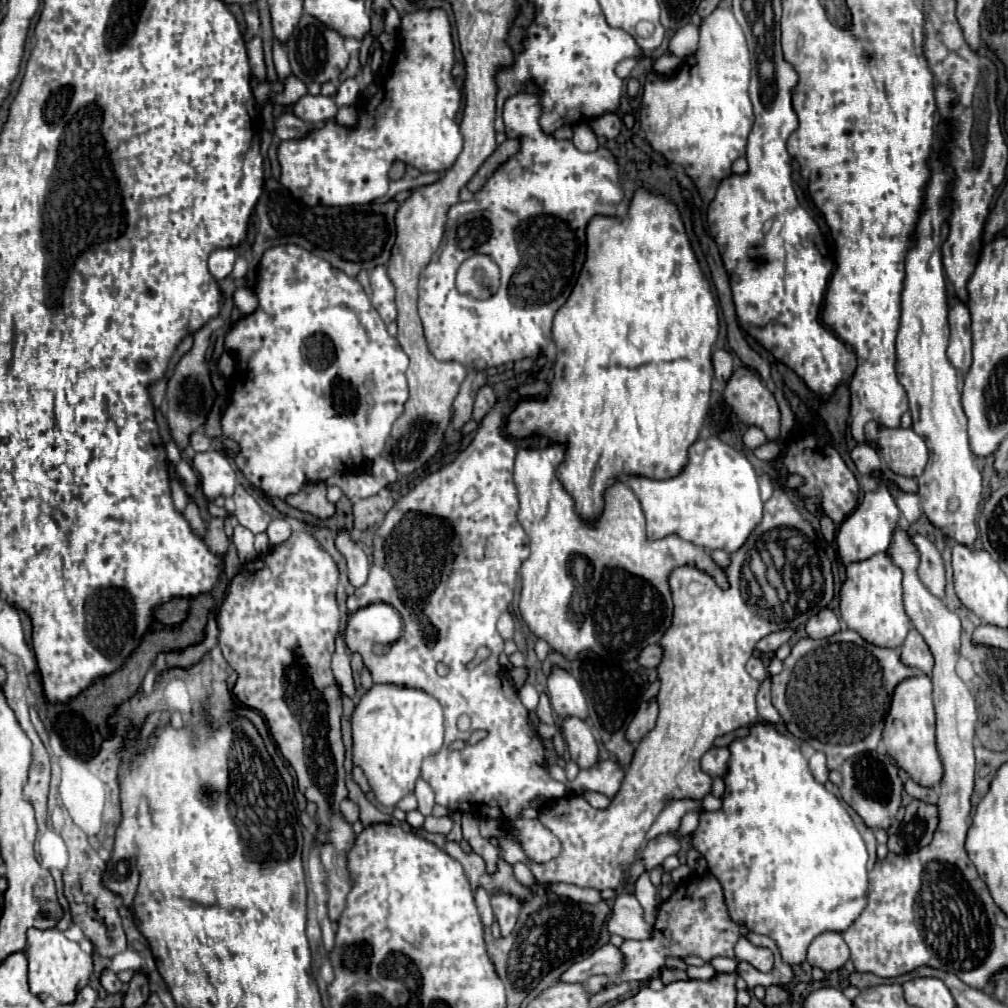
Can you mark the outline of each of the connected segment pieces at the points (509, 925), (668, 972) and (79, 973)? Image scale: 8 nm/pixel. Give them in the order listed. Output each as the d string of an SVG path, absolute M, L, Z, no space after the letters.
M493 895L491 905L493 905L493 911L495 911L497 923L501 927L501 937L507 937L515 927L521 905L515 897L509 897L509 895Z
M663 969L659 977L661 977L661 981L667 985L667 983L671 983L671 981L687 979L687 973L685 973L685 971L681 971L681 969Z
M29 929L27 931L27 959L29 959L29 987L31 993L39 999L53 997L57 1003L73 1003L77 991L87 985L89 975L93 973L93 959L87 955L79 943L69 941L59 929Z

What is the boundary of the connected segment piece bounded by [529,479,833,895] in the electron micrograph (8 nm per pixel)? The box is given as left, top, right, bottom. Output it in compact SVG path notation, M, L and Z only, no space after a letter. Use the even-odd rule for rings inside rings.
M779 479L773 483L773 489L775 491L773 491L771 499L765 501L763 523L759 525L757 533L765 533L765 529L775 529L775 533L767 533L767 537L759 537L759 545L755 545L755 549L745 549L745 545L743 545L739 551L735 551L731 555L731 565L725 567L725 577L729 581L727 589L719 587L709 573L705 573L693 565L681 565L669 573L669 587L671 587L671 595L673 595L673 621L671 621L671 627L663 633L663 637L659 641L659 647L663 649L663 659L657 667L657 675L661 681L661 689L657 695L657 703L659 703L657 725L635 747L635 755L633 755L631 765L625 771L621 789L605 811L593 809L581 795L567 795L561 799L559 807L545 809L539 815L541 823L559 837L563 851L559 857L555 857L543 865L529 863L529 869L533 871L533 875L539 881L539 887L535 887L537 893L541 893L541 895L545 893L541 889L541 883L547 883L547 881L563 881L563 883L571 883L577 887L591 887L591 889L599 889L599 891L601 889L619 889L627 865L631 865L637 851L643 847L645 835L647 835L649 827L653 825L653 821L657 819L657 815L661 813L663 805L667 805L667 801L671 801L673 797L675 799L683 799L683 797L703 799L711 791L711 777L707 773L703 773L699 767L703 753L707 749L711 749L713 741L719 735L731 733L739 727L747 727L747 725L753 725L755 721L759 721L759 715L755 709L755 695L757 695L757 689L761 687L761 681L753 679L745 671L745 663L753 655L755 643L761 637L765 637L773 631L779 631L779 625L771 625L771 621L777 623L779 619L783 619L783 613L789 613L791 607L793 607L791 611L801 613L801 607L805 611L805 603L809 603L809 607L817 607L815 613L821 611L821 597L819 597L819 605L811 605L811 603L817 603L817 593L811 589L821 589L821 587L791 585L791 579L785 579L785 575L783 575L783 565L791 565L791 557L795 555L795 559L799 559L799 567L795 565L795 569L799 575L803 575L801 577L803 581L819 581L819 579L823 581L823 577L827 577L827 575L833 577L831 569L823 569L823 565L817 567L817 563L813 563L813 559L809 559L809 555L817 557L815 549L811 549L811 541L815 541L813 525L801 515L793 497L783 491ZM743 599L753 609L753 613L757 613L761 617L753 617L751 609L747 609L747 605L743 605Z

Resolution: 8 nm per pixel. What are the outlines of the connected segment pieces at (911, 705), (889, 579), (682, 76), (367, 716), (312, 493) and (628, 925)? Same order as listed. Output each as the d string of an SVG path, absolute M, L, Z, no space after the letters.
M927 675L909 677L895 687L891 709L885 719L883 743L887 747L887 753L895 757L899 767L903 767L911 779L919 781L919 785L933 787L941 781L943 767L935 747L935 711L931 699L931 679Z
M877 553L875 557L857 563L855 571L847 573L841 587L841 619L849 629L857 631L865 641L897 649L909 631L909 617L903 607L903 571L893 563L889 553Z
M717 7L701 21L701 39L695 55L687 57L669 77L647 75L639 125L655 151L687 171L705 203L715 197L719 181L731 175L733 161L745 155L747 135L755 123L747 93L749 71L751 63L743 29L731 9Z
M379 683L363 693L361 701L353 711L353 763L359 765L369 781L375 799L385 805L397 805L405 795L413 793L415 781L421 773L421 763L425 757L435 755L443 747L443 707L429 693L413 687Z
M307 483L299 493L289 495L285 501L305 513L311 513L311 515L323 519L323 521L335 515L335 503L331 503L327 499L325 483Z
M621 893L615 899L613 913L607 921L607 931L623 939L649 939L651 929L643 919L643 909L633 893Z

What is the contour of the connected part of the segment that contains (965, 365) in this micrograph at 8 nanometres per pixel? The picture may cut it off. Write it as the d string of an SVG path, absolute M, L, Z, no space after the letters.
M949 297L949 325L951 325L951 337L949 337L947 357L951 365L959 371L959 375L965 375L971 367L971 349L973 349L971 317L967 305L951 297Z

